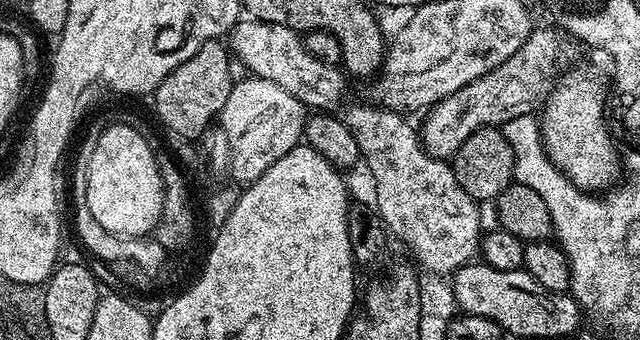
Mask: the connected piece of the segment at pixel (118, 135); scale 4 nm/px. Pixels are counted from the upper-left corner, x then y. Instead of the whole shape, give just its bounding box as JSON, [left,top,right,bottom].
[88,124,165,238]

